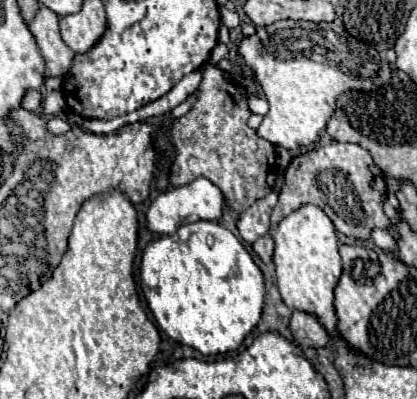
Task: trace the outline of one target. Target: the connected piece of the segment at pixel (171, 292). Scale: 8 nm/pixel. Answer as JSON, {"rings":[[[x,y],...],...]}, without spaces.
{"rings":[[[216,221],[186,223],[174,235],[152,241],[142,253],[140,287],[158,327],[204,355],[240,347],[262,317],[266,291],[252,255],[230,229]]]}

